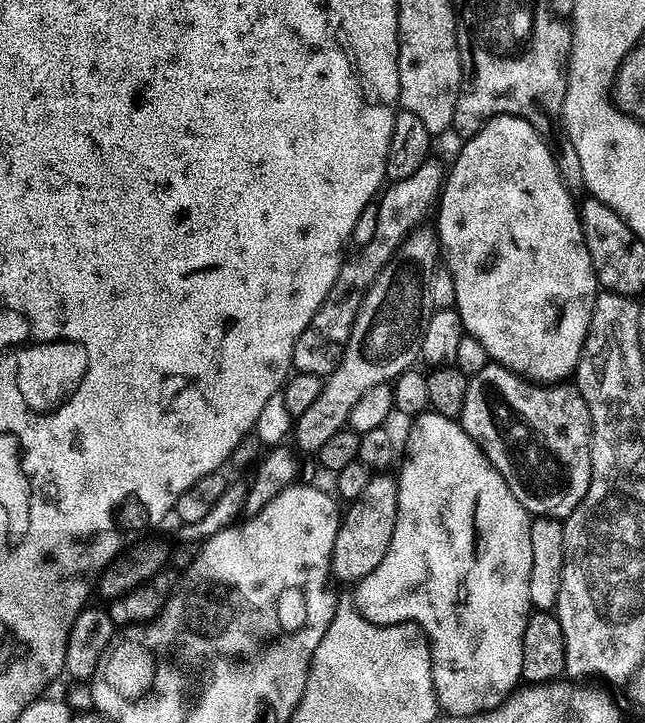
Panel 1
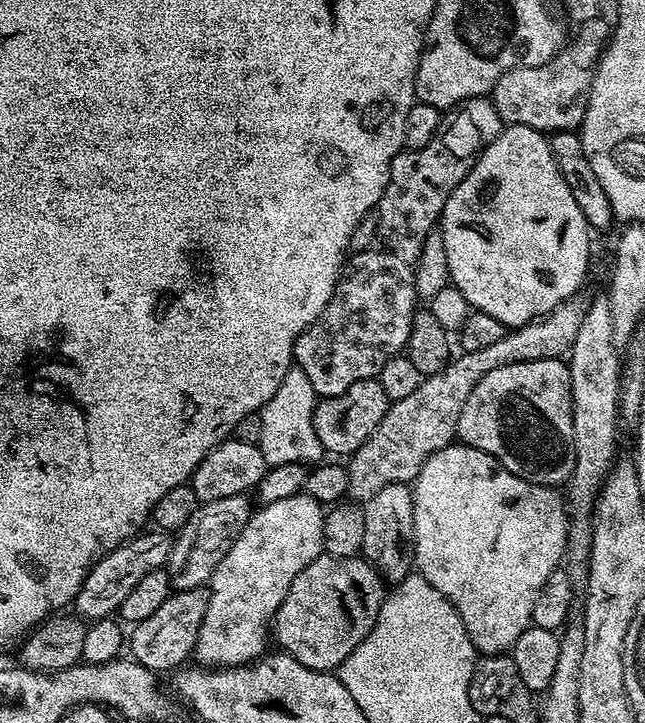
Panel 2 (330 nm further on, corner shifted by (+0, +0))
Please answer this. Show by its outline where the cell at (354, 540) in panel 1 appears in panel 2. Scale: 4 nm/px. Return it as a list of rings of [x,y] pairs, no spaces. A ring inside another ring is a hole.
[[[321,554],[290,582],[282,606],[278,606],[271,631],[281,649],[302,666],[316,672],[332,672],[364,641],[384,604],[386,581],[363,555]]]

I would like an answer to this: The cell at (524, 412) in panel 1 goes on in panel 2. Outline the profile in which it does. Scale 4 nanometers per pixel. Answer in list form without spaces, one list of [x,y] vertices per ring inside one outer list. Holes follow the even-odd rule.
[[[538,359],[535,362],[511,363],[510,366],[502,366],[497,370],[492,370],[482,378],[475,388],[484,388],[484,392],[470,392],[470,397],[466,398],[466,403],[462,408],[461,416],[484,416],[484,412],[496,412],[496,436],[500,436],[500,448],[508,452],[508,467],[512,476],[520,477],[524,481],[535,484],[540,480],[540,485],[552,487],[552,480],[556,480],[556,488],[565,485],[572,476],[574,458],[574,428],[573,428],[573,402],[572,387],[570,386],[570,374],[567,363],[563,359]]]

